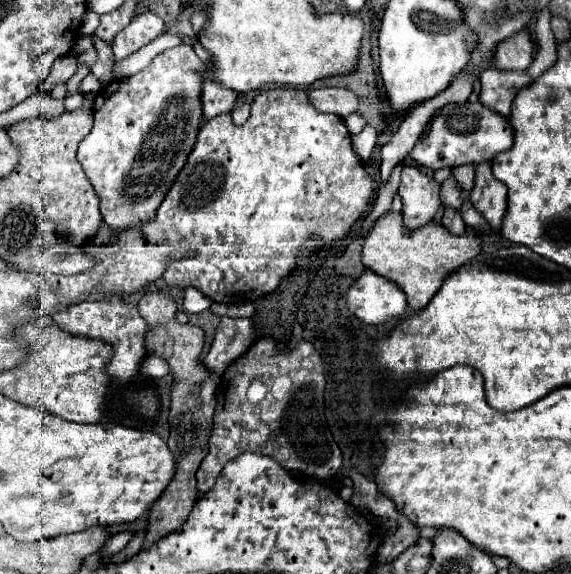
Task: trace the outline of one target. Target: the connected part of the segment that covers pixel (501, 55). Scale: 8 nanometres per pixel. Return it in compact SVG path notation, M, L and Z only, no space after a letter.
M522 28L514 36L502 40L496 48L496 68L500 70L526 70L534 58L532 34Z

